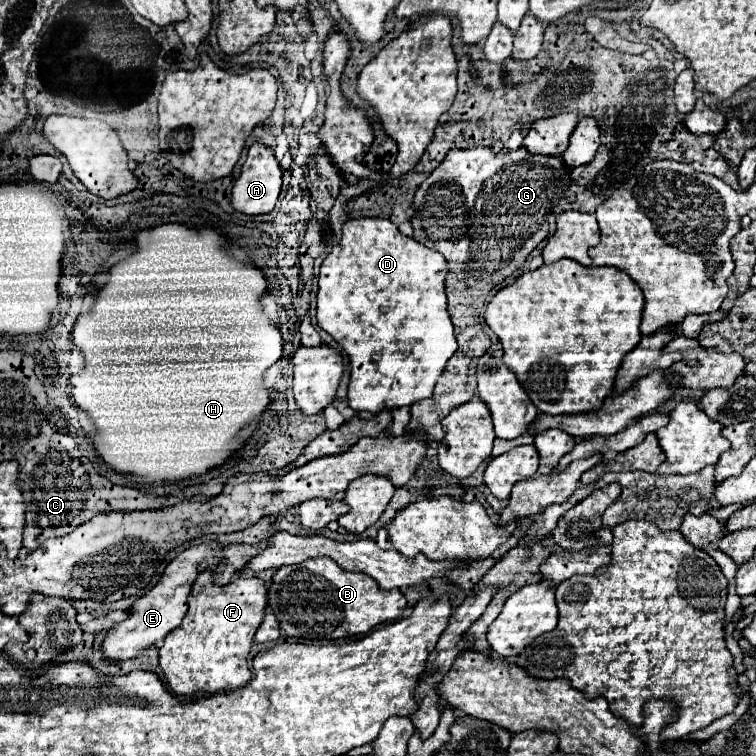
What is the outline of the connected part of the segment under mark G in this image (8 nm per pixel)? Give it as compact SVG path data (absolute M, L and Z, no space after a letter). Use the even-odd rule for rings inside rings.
M490 147L472 149L452 149L436 171L418 187L414 195L414 239L418 243L426 241L456 241L458 245L432 245L434 251L442 253L448 263L446 277L446 297L448 309L454 321L454 333L458 341L458 351L450 357L446 371L436 383L434 395L426 401L412 405L412 419L408 431L424 429L430 439L442 441L442 419L464 401L476 395L476 361L490 349L490 339L482 329L474 329L472 323L482 323L482 311L490 295L502 287L516 267L508 263L524 239L508 239L520 223L548 223L552 209L558 205L564 189L570 185L570 169L560 157L530 155L526 149L512 153L494 151ZM502 267L504 271L502 279Z

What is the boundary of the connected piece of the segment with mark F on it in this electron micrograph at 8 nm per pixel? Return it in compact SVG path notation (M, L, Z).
M212 571L200 573L188 597L186 617L166 635L160 647L160 667L168 687L182 697L244 687L250 681L246 659L254 643L254 633L264 619L266 605L268 589L262 579L236 577L230 585L218 587Z

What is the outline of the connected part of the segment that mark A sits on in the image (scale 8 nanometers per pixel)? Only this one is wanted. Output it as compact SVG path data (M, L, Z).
M254 143L248 149L248 157L246 157L246 163L242 165L242 173L234 183L230 203L238 213L264 215L274 209L278 195L280 195L280 187L282 187L282 169L280 169L274 153L268 147L264 147L262 143Z

